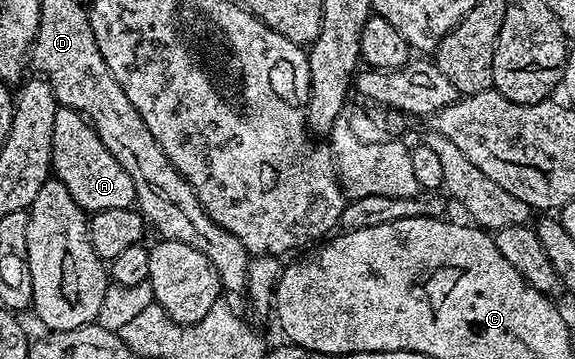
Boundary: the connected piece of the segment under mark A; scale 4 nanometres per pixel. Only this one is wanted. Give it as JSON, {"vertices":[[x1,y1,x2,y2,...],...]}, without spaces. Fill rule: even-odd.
{"vertices":[[59,107,53,117,53,141,51,142,51,171,69,189,73,201,84,212,94,213,105,209,131,207,135,201,133,181,105,145,91,124,73,109]]}

